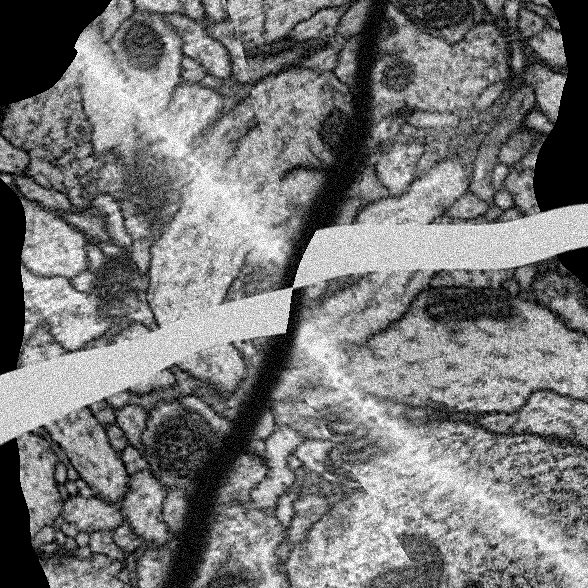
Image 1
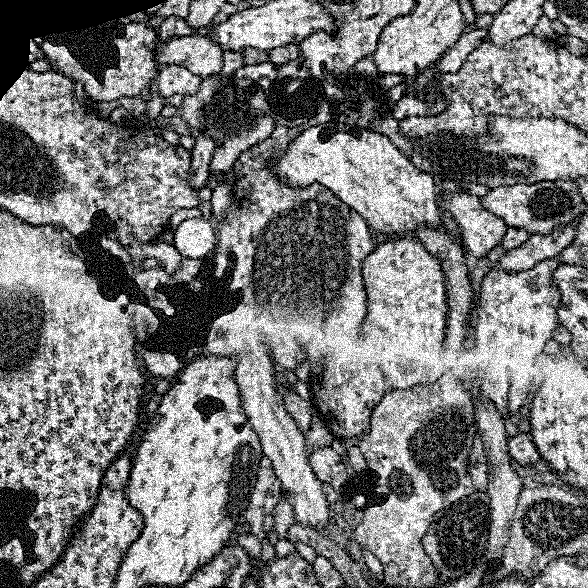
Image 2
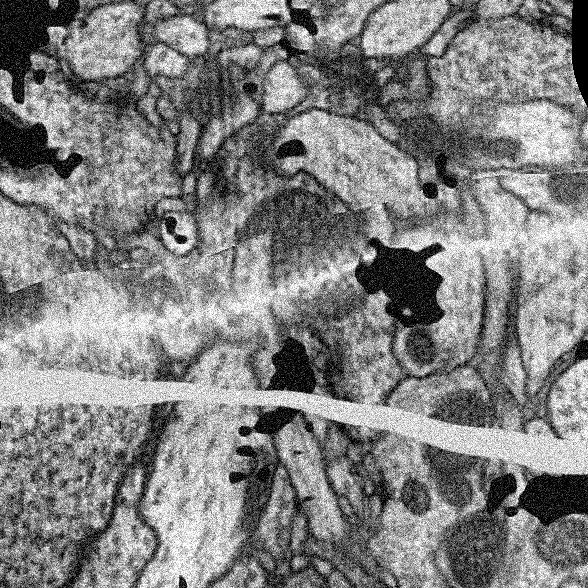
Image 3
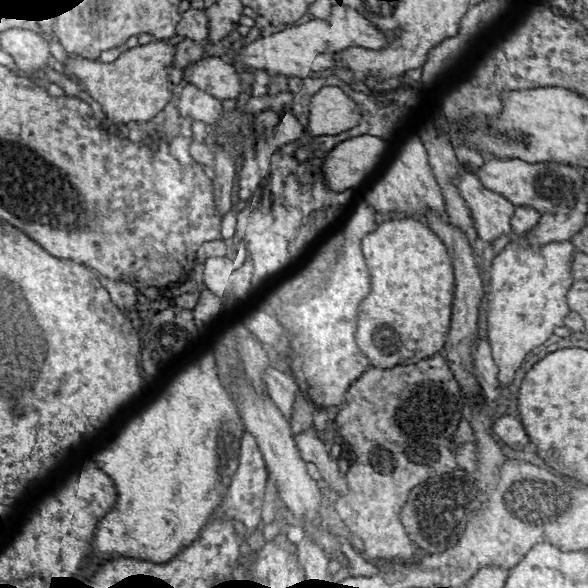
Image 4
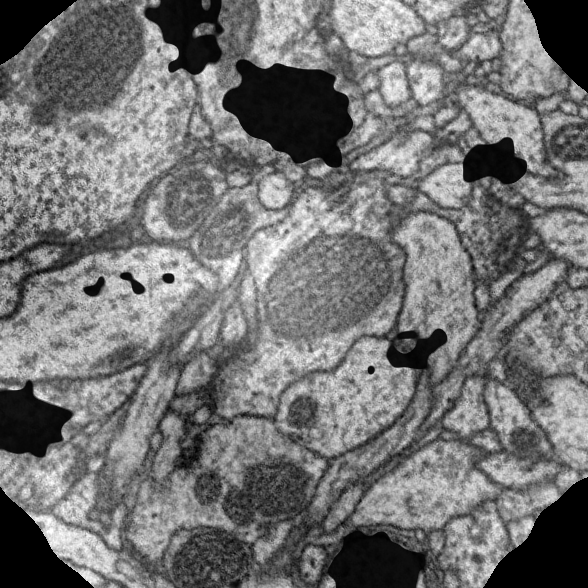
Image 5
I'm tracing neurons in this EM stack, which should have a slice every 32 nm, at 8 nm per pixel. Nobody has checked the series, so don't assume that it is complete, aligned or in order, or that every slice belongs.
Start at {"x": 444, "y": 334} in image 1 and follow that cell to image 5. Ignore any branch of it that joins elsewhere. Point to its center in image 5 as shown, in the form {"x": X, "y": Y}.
{"x": 97, "y": 314}

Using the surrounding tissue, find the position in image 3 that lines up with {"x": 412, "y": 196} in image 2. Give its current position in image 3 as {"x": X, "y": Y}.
{"x": 397, "y": 182}

